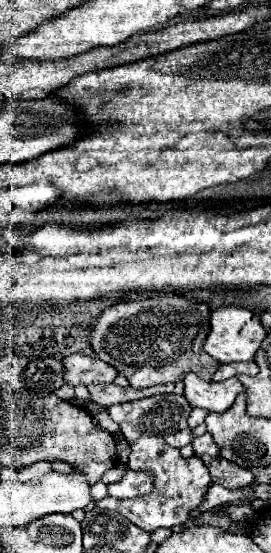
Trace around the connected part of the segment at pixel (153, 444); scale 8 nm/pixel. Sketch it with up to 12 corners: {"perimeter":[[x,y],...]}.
{"perimeter":[[162,436],[132,444],[130,470],[156,476],[140,498],[104,498],[154,532],[186,524],[210,488],[198,456],[184,458]]}

